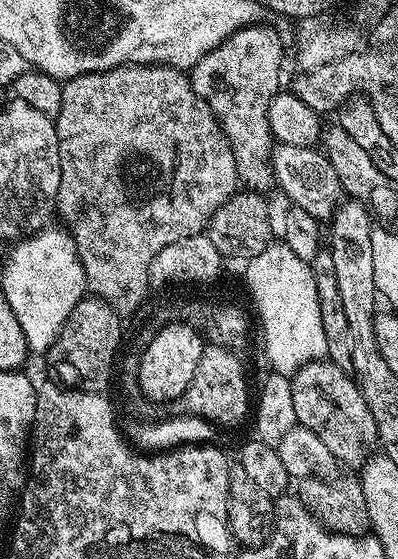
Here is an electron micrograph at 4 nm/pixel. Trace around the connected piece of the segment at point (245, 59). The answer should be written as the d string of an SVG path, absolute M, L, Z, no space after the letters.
M240 27L234 35L227 37L211 53L207 53L188 72L189 83L195 89L203 101L211 109L211 113L219 121L227 141L231 145L231 153L235 157L237 166L237 178L248 190L258 193L269 193L274 190L273 164L271 152L275 146L275 140L269 128L269 106L271 101L279 93L281 83L281 37L273 27Z

